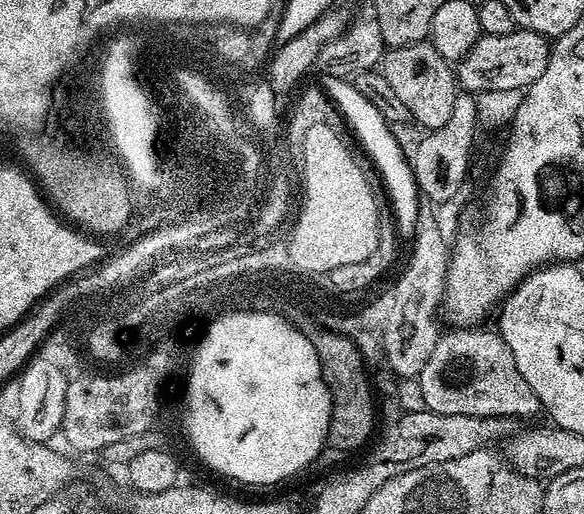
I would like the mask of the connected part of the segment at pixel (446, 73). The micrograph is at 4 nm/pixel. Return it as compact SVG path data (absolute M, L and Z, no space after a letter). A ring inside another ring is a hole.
M429 39L412 42L406 48L389 49L382 57L380 71L384 78L388 78L388 83L403 100L404 106L408 106L413 122L426 130L439 128L448 122L459 95L456 91L456 72L451 61L445 60Z

